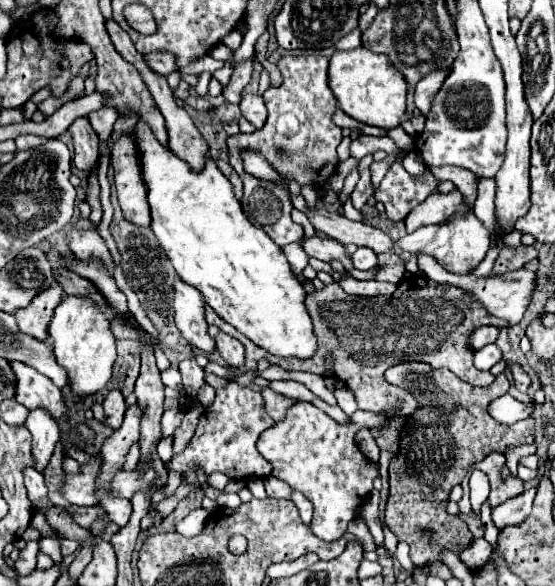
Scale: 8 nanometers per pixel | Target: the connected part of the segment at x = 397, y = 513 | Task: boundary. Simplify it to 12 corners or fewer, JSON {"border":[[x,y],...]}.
{"border":[[402,362],[386,380],[418,408],[390,462],[386,526],[414,566],[472,544],[450,490],[490,452],[534,442],[498,424],[446,368]]}

